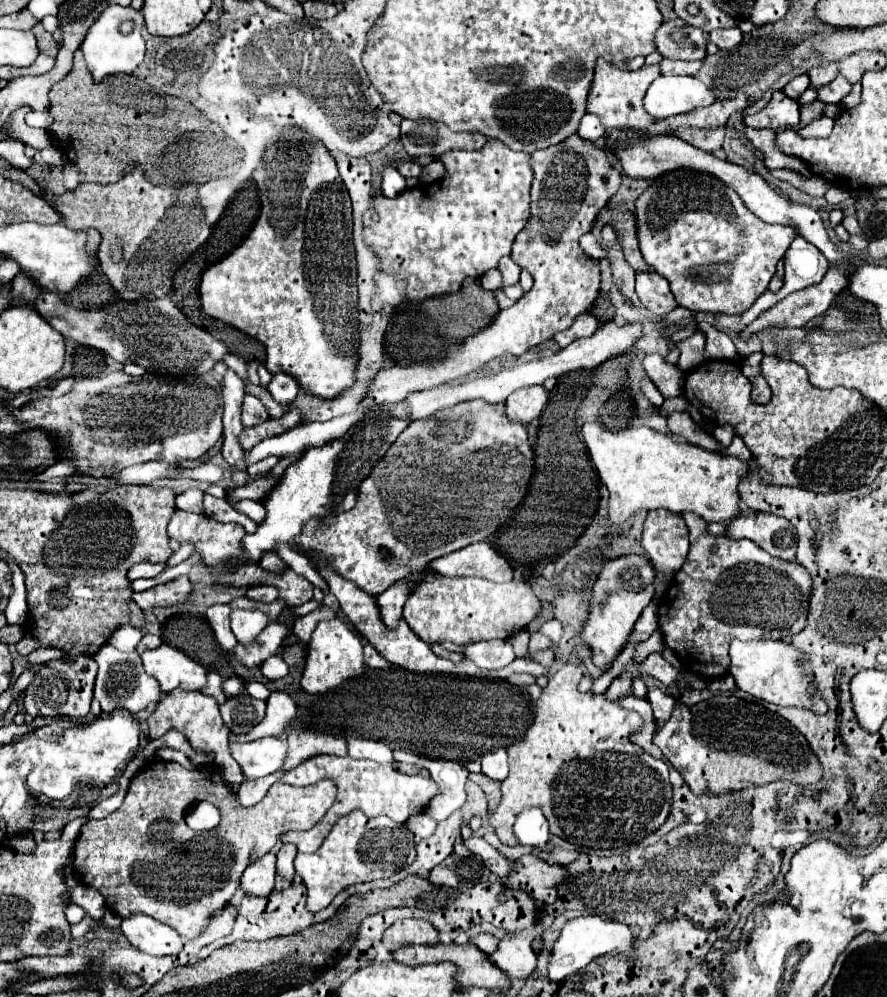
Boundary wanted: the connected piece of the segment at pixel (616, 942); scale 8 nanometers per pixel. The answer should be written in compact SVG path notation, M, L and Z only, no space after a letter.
M596 915L572 919L564 925L560 939L554 945L552 959L548 965L548 977L550 977L550 981L562 981L574 973L578 973L580 969L584 969L596 957L604 957L604 955L614 955L614 957L624 957L626 961L634 961L638 957L634 953L634 941L636 941L636 937L630 933L628 925L624 925L620 921L602 919Z

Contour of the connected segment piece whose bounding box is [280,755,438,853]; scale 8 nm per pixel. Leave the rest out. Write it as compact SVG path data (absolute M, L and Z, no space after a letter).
M336 755L310 757L306 761L302 761L302 765L286 771L280 781L290 783L290 785L306 786L322 781L322 779L334 781L334 785L338 789L336 801L330 807L330 811L312 829L288 831L282 833L281 836L283 843L294 843L300 853L314 853L322 845L322 841L326 839L326 835L330 833L334 823L342 815L346 815L354 809L364 811L368 817L386 815L386 817L394 819L396 823L404 823L408 817L422 813L424 807L428 805L428 801L438 793L438 785L432 779L426 779L422 775L404 775L392 763L380 765L374 761L356 761L352 757L336 757Z

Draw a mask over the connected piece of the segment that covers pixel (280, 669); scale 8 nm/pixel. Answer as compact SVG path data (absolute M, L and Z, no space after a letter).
M278 655L268 657L268 659L262 663L262 675L264 675L268 681L282 679L282 677L288 675L288 665L286 665L284 659L278 657Z

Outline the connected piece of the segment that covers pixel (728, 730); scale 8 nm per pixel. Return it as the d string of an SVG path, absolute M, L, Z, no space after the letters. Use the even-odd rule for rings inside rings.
M734 695L714 697L692 707L680 705L674 717L654 735L664 759L674 765L694 795L726 795L748 785L768 785L772 781L792 781L814 785L822 779L822 765L810 749L806 737L780 715L760 703L748 703ZM712 701L712 715L710 715Z

